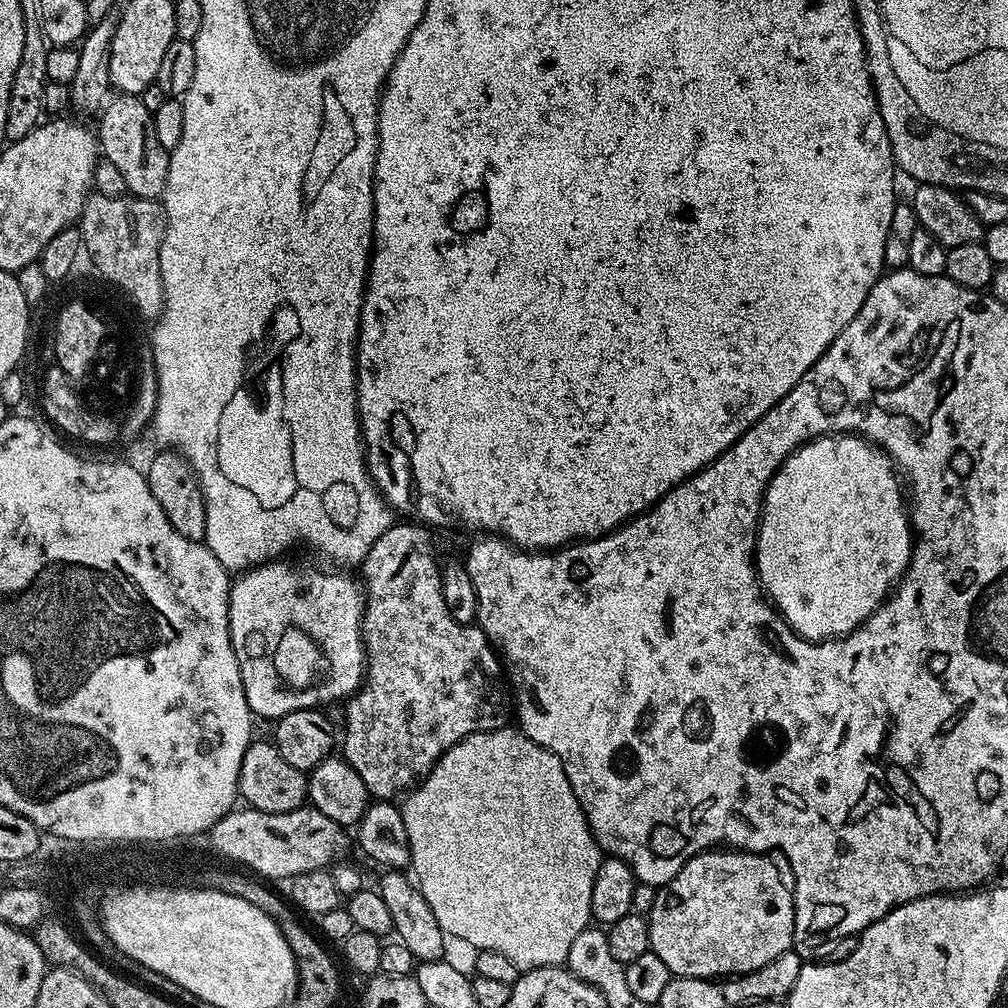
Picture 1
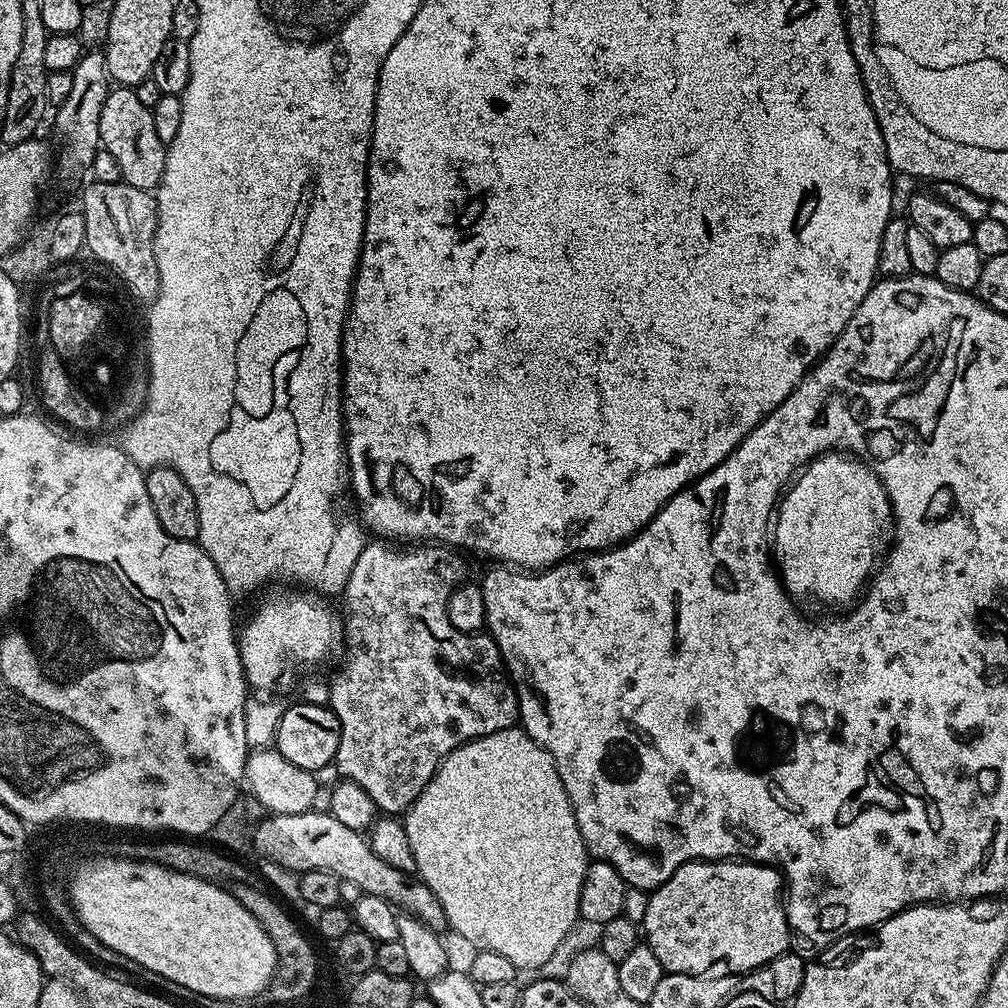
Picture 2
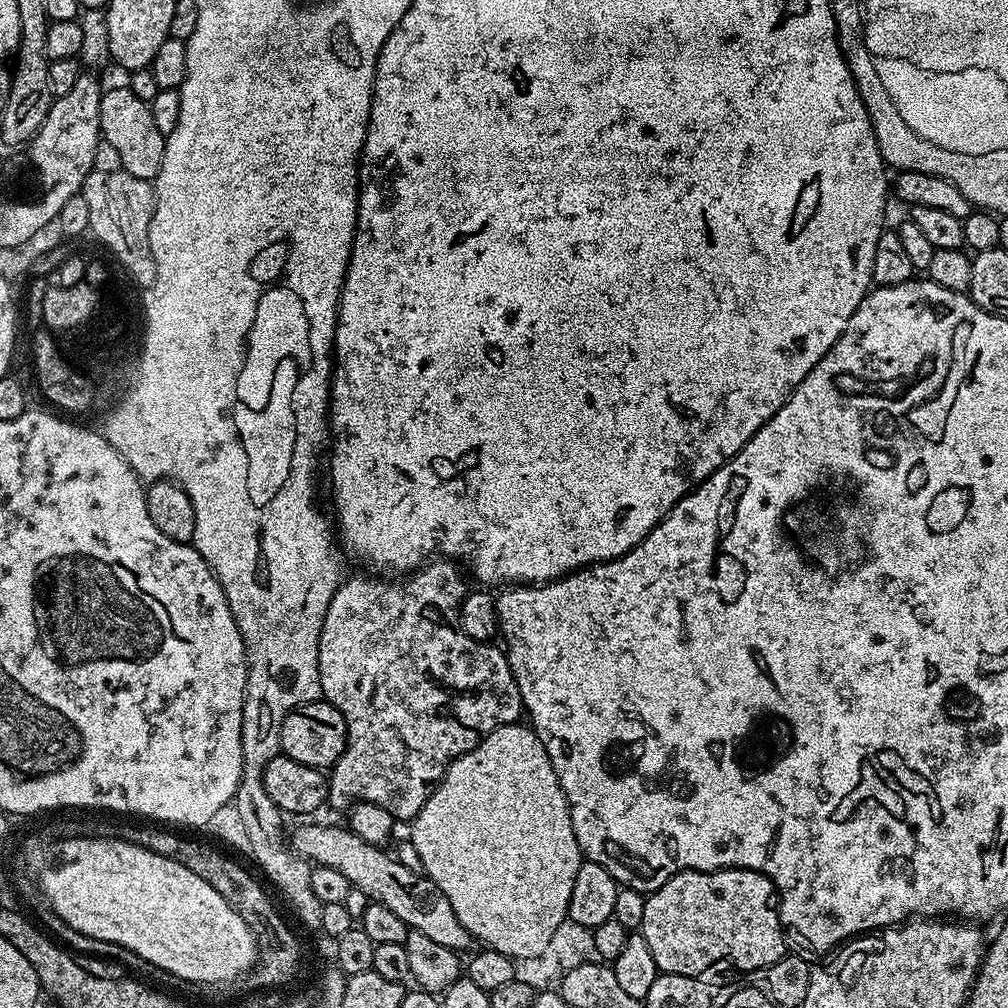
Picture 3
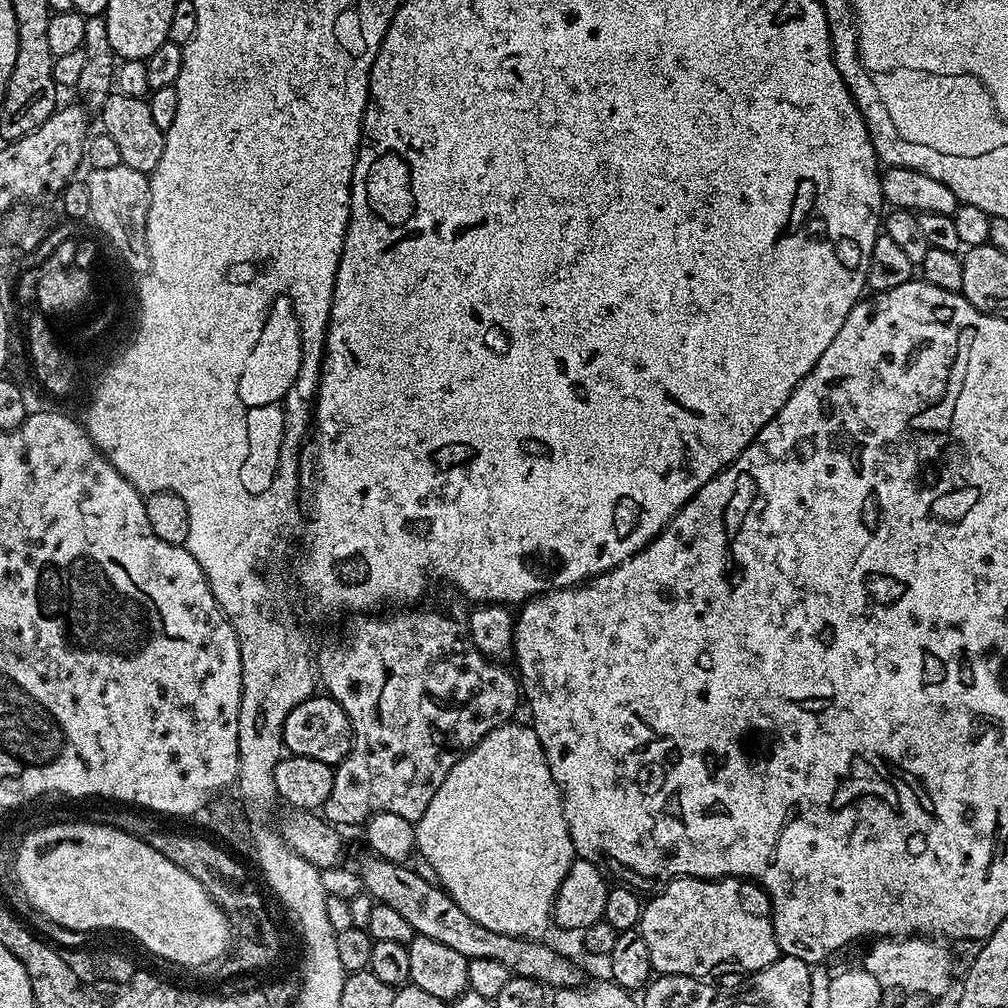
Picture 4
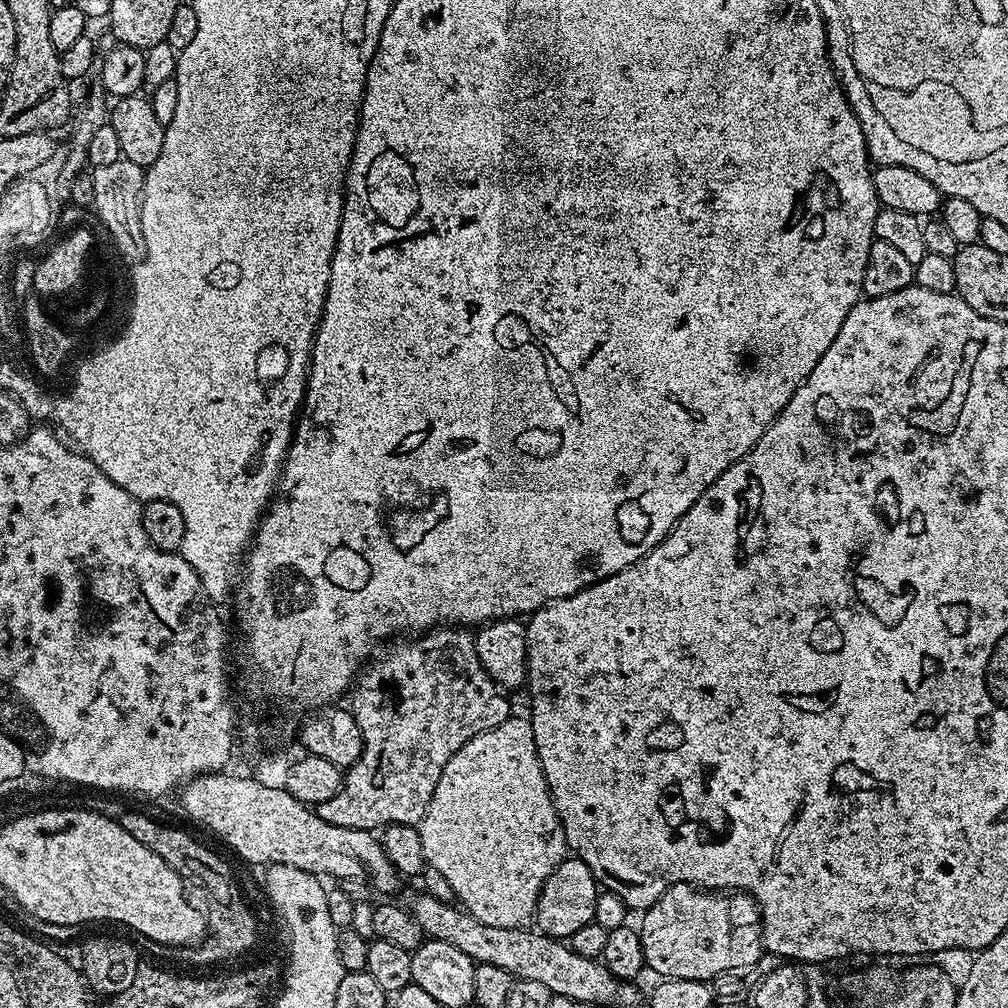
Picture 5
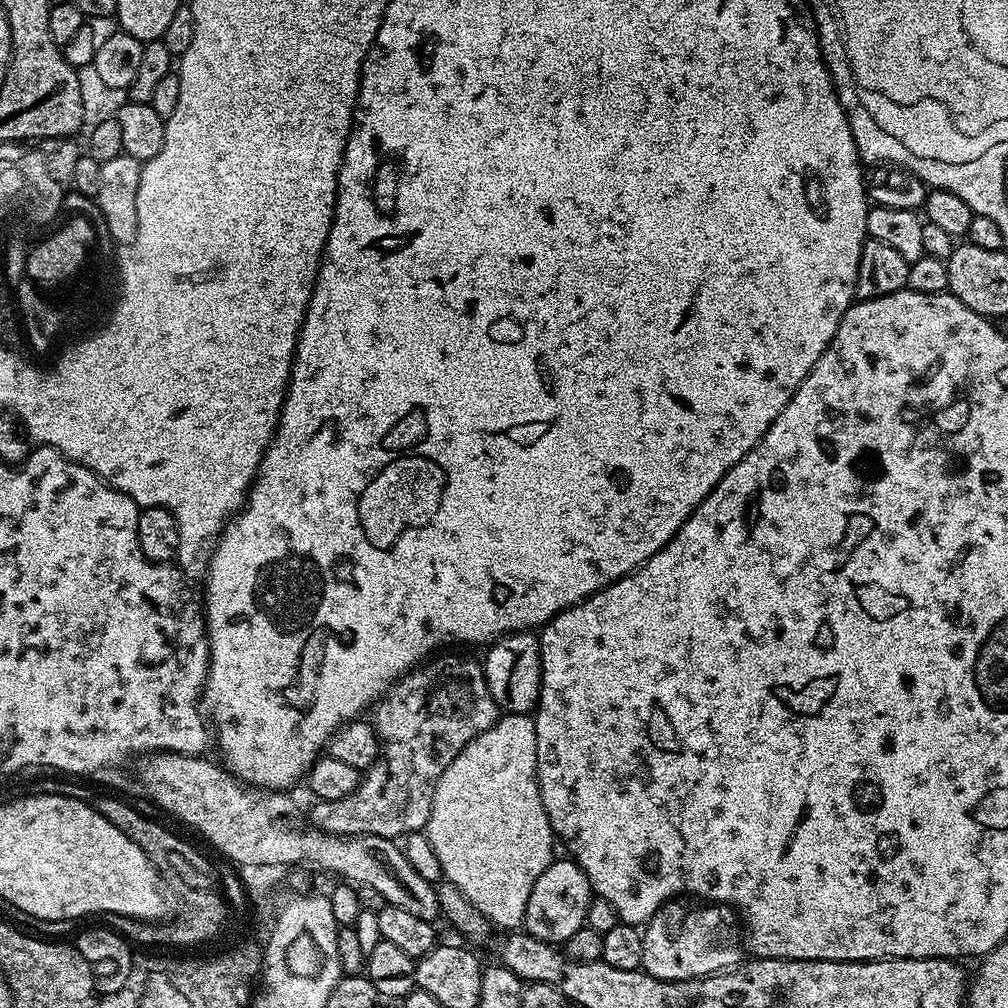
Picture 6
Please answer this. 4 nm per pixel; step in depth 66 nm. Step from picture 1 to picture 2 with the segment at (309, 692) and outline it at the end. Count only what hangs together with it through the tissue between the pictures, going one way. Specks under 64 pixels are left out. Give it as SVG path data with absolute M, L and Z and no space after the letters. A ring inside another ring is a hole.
M292 590L296 592L272 592L252 612L239 629L238 643L240 645L240 661L244 667L244 679L248 687L256 694L276 694L279 688L284 688L291 682L291 672L295 668L312 668L323 660L328 660L341 649L344 640L344 623L339 611L331 608L327 599L321 598L311 590Z

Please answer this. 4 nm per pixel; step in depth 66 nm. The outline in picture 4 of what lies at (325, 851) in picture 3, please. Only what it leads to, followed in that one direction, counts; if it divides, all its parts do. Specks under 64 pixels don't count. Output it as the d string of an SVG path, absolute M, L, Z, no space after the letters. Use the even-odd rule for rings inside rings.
M368 854L358 866L358 873L364 883L364 892L373 901L391 906L397 914L402 914L402 918L410 922L415 935L434 938L434 942L442 942L442 946L458 950L458 954L468 957L469 960L494 958L494 962L502 962L502 966L506 966L515 975L539 980L552 990L581 987L580 968L574 961L559 956L550 945L540 944L544 942L539 939L507 936L494 930L486 930L486 926L478 926L478 922L474 922L470 914L462 911L458 902L454 902L454 898L450 898L439 883L431 884L418 878L411 866L395 864L378 855Z

